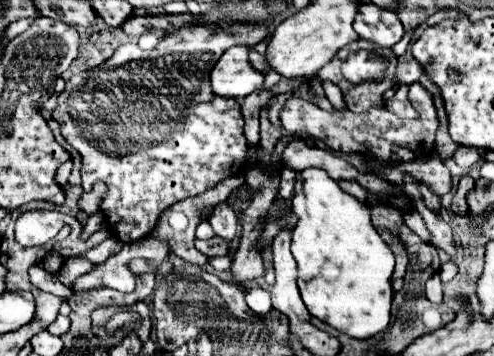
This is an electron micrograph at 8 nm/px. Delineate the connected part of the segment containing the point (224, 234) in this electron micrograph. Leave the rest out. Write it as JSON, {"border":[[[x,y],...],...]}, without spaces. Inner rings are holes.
{"border":[[[227,202],[215,208],[213,216],[209,218],[209,224],[213,226],[215,234],[221,236],[227,242],[233,242],[237,236],[237,214],[229,208]]]}

